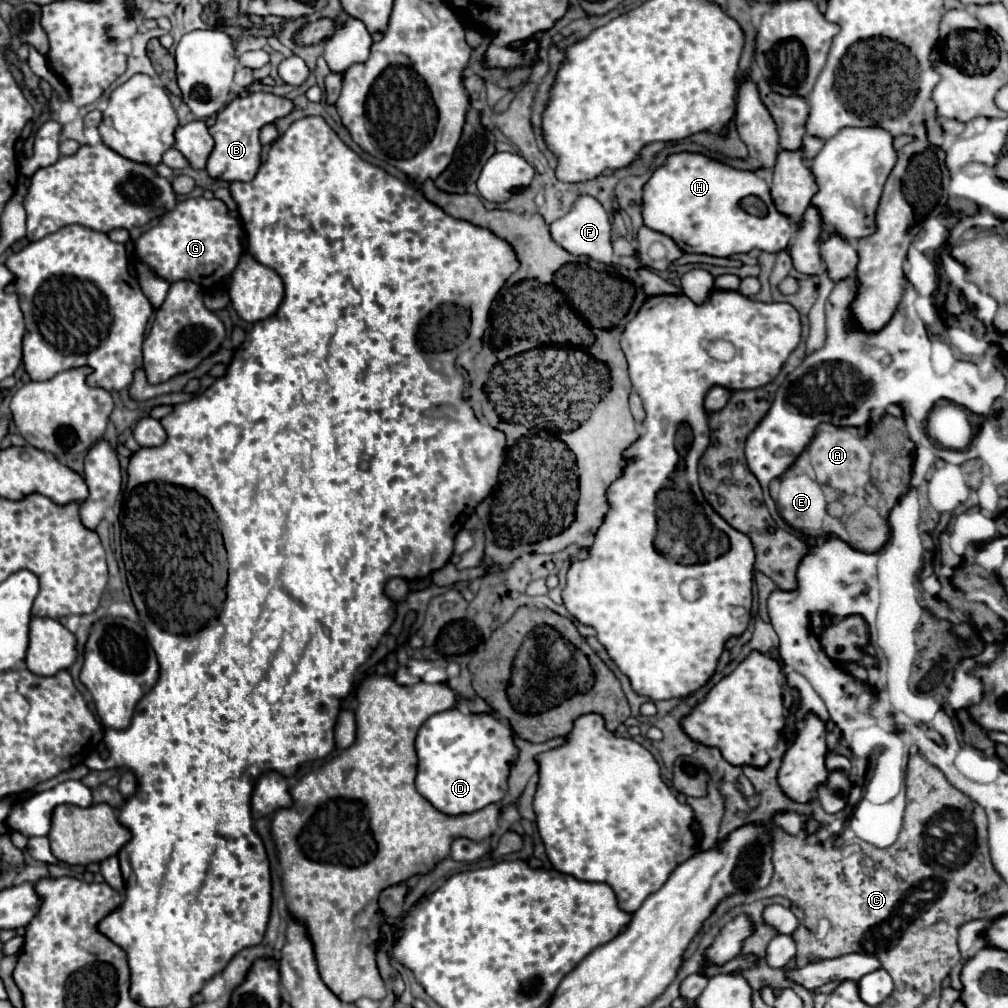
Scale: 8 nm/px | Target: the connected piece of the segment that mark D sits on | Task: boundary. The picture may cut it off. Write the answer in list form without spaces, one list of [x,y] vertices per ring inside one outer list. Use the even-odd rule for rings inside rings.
[[[456,707],[442,711],[438,715],[432,715],[424,721],[424,725],[420,727],[418,737],[416,737],[416,753],[418,753],[416,787],[418,787],[420,795],[424,795],[438,811],[448,813],[448,815],[472,813],[490,803],[500,803],[508,789],[506,781],[508,781],[510,765],[518,757],[518,749],[514,745],[510,725],[500,723],[496,717],[490,717],[490,715],[464,717],[464,715],[460,715],[460,711]]]

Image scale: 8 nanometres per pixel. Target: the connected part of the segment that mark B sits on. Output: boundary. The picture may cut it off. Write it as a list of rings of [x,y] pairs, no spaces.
[[[254,91],[248,95],[240,95],[228,103],[218,115],[216,123],[210,127],[210,135],[214,139],[214,149],[206,161],[206,171],[214,179],[222,181],[252,181],[258,167],[260,167],[260,129],[268,123],[274,123],[282,115],[290,113],[290,107],[294,103],[286,97],[266,93],[266,91]]]

